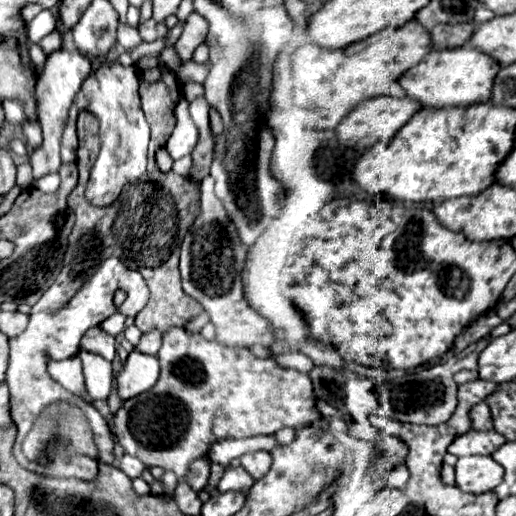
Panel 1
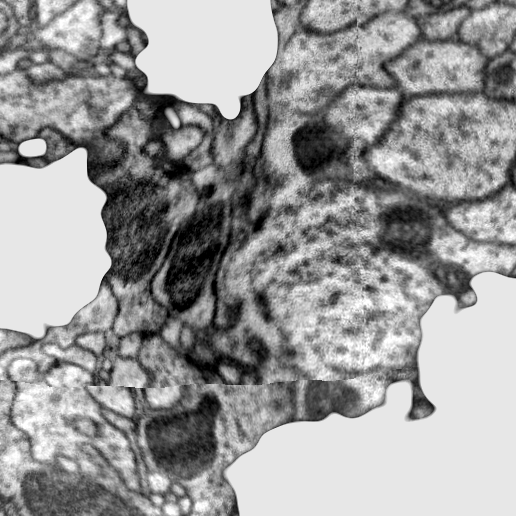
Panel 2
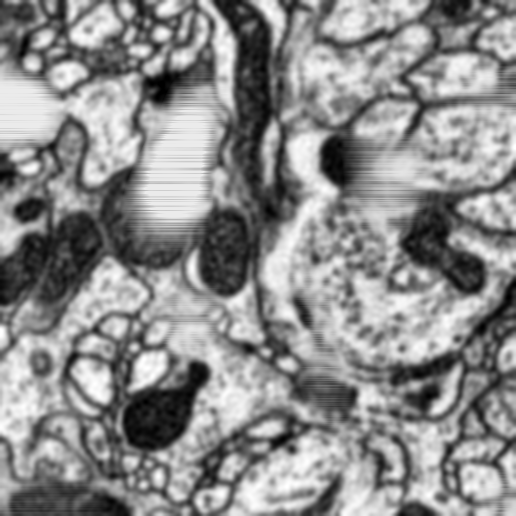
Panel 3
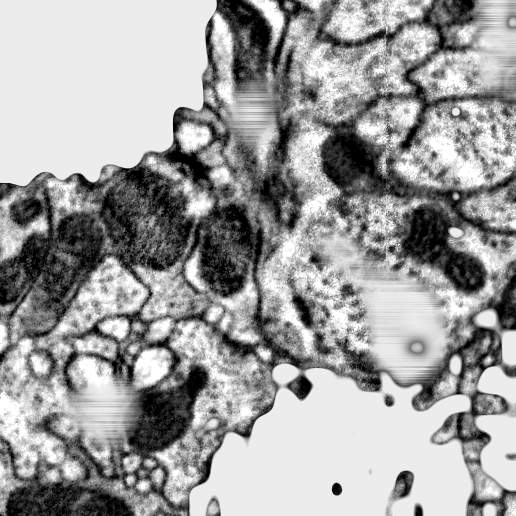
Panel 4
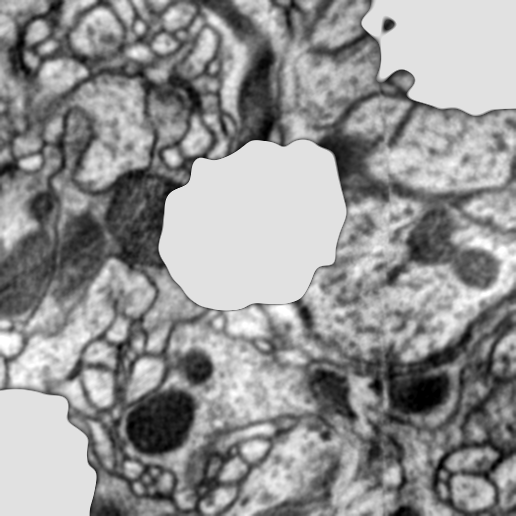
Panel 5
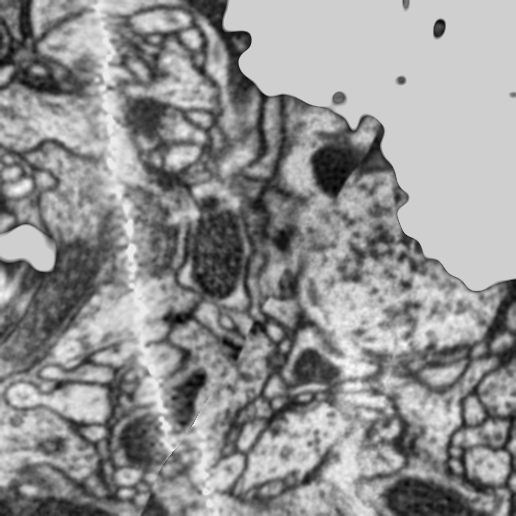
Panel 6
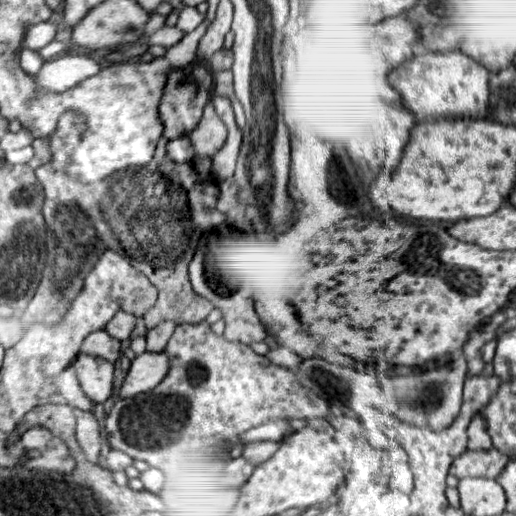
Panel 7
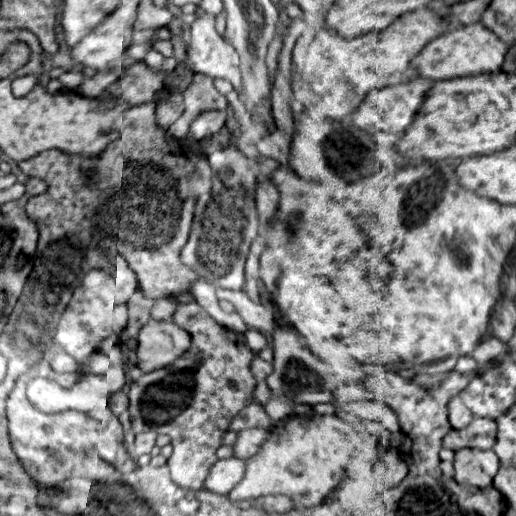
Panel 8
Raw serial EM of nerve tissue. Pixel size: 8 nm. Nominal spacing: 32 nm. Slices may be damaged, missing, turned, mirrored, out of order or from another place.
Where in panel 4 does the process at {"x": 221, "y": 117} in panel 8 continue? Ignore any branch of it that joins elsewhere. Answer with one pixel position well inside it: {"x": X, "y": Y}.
{"x": 193, "y": 137}

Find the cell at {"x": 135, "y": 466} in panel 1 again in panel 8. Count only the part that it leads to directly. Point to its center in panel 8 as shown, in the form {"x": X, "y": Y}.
{"x": 145, "y": 442}

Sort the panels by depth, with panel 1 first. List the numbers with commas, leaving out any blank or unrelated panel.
1, 5, 7, 3, 4, 2, 6, 8

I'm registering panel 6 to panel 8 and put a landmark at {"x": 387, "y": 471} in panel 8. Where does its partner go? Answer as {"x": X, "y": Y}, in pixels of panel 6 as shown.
{"x": 381, "y": 459}

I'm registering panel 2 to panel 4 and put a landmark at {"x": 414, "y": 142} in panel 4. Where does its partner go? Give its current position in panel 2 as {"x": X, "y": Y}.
{"x": 387, "y": 137}

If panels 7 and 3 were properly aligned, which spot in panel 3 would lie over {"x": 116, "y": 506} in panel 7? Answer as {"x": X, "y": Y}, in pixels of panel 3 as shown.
{"x": 128, "y": 510}

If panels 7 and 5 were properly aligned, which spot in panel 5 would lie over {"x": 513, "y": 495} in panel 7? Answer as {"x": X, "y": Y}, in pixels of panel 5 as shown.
{"x": 505, "y": 491}

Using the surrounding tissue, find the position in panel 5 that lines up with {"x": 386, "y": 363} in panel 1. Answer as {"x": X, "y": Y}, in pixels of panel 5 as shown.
{"x": 391, "y": 359}

